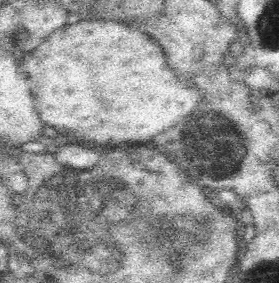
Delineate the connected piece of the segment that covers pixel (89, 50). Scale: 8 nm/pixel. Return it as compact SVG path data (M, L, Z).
M88 20L58 28L34 52L26 54L20 62L20 76L24 76L28 90L34 96L34 108L42 122L56 128L60 134L72 134L76 140L94 142L98 146L148 142L156 134L172 128L178 120L186 118L200 100L200 92L192 82L180 82L166 66L162 48L140 30L128 24Z

